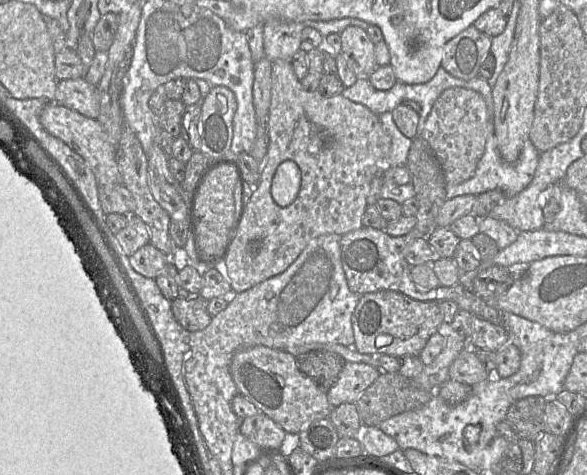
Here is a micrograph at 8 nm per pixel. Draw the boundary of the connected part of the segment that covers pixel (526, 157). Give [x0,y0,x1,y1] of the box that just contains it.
[446,125,539,200]

